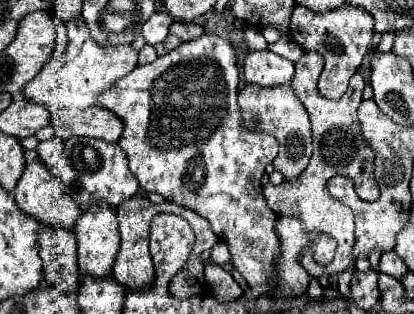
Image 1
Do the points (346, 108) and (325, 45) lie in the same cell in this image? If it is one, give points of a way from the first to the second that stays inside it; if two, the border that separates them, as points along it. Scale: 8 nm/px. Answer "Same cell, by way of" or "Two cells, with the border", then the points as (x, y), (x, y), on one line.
Two cells, with the border (321, 93), (324, 97), (327, 97), (328, 99), (339, 99), (347, 91), (350, 79), (352, 78), (352, 75), (354, 75), (355, 73)

